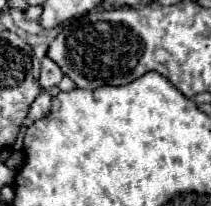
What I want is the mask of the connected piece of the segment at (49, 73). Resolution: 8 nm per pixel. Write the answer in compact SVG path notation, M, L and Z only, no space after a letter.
M43 57L43 59L41 59L41 77L39 77L39 85L41 85L43 89L49 89L49 87L53 87L53 85L59 85L61 77L63 77L63 73L61 73L59 65L57 65L53 59Z

